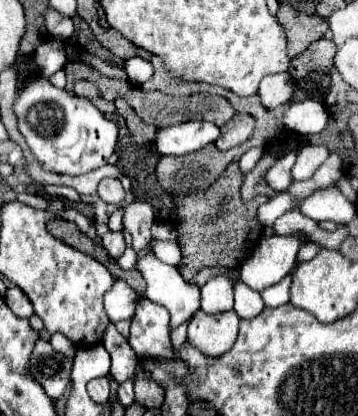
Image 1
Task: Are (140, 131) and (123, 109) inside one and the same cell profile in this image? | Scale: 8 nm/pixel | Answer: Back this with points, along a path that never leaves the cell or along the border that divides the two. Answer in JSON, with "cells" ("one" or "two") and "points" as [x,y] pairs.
{"cells":"one","points":[[131,119]]}

